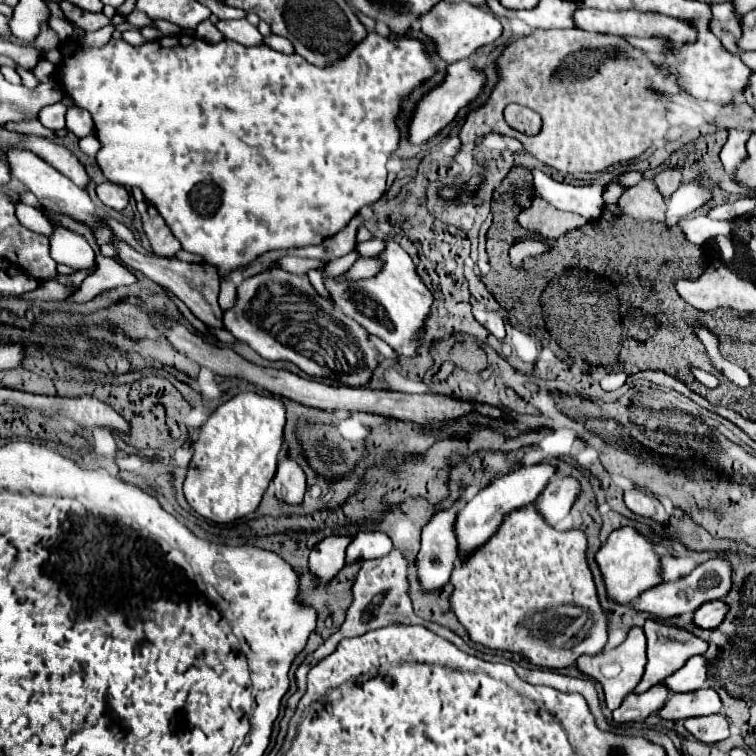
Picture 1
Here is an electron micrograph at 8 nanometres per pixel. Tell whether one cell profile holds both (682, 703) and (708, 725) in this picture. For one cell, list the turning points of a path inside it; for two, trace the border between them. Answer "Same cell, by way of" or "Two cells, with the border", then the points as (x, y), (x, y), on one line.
Two cells, with the border (683, 721), (687, 720), (688, 718), (695, 718), (698, 716), (711, 716), (712, 714), (721, 713)

